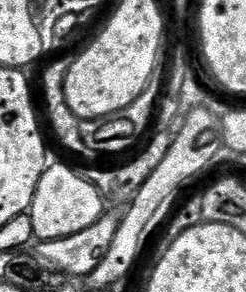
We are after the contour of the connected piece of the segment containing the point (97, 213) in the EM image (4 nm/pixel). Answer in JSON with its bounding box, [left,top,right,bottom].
[29,164,105,241]

